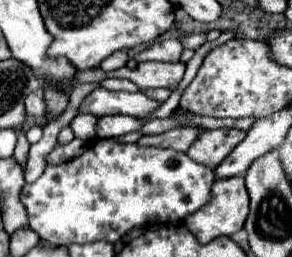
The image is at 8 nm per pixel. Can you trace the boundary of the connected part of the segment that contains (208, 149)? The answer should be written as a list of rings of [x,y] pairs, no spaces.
[[[224,127],[224,129],[200,129],[200,139],[192,143],[192,147],[186,151],[190,159],[196,163],[202,163],[210,169],[218,167],[228,153],[246,137],[246,131]]]

